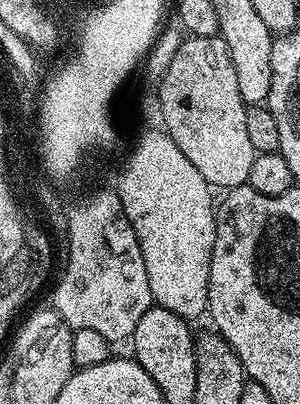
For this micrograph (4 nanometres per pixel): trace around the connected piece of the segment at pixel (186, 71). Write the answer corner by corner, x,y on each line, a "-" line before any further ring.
219,34
185,38
159,87
158,104
165,115
163,130
167,131
174,145
186,153
190,165
194,165
194,169
198,169
198,173
202,173
202,177
206,177
213,188
245,186
250,177
250,165
254,165
254,157
258,153
254,145
250,145
250,137
246,133
248,107
242,101
242,93
238,93
238,76
234,74
234,61
230,61
230,49
226,49
226,41

